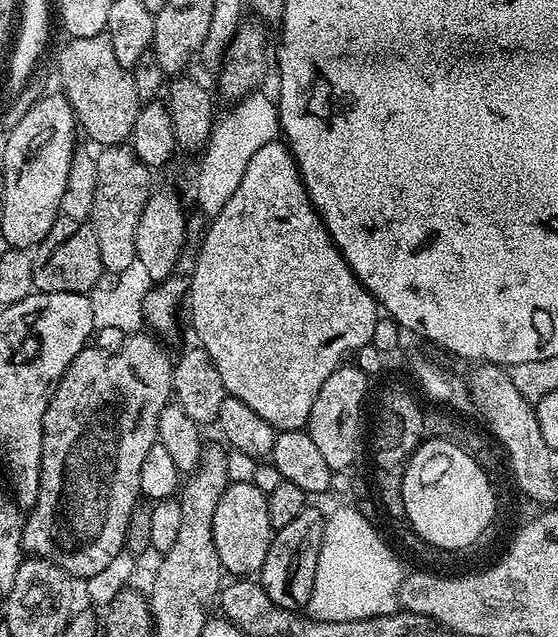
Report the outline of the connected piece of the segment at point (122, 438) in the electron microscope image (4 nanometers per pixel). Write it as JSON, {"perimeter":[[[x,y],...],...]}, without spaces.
{"perimeter":[[[134,334],[126,341],[118,352],[102,352],[96,346],[87,346],[82,349],[68,366],[68,370],[54,386],[50,398],[50,405],[46,408],[44,422],[42,423],[42,461],[40,462],[40,486],[36,494],[36,502],[28,510],[22,525],[22,546],[31,557],[40,560],[50,560],[57,568],[63,568],[66,575],[71,578],[87,578],[100,573],[104,566],[123,552],[126,545],[126,531],[131,517],[132,508],[140,499],[140,466],[144,466],[144,458],[148,450],[158,443],[158,419],[160,410],[165,404],[171,403],[171,371],[172,360],[166,357],[166,352],[157,344],[153,335],[142,336]]]}

